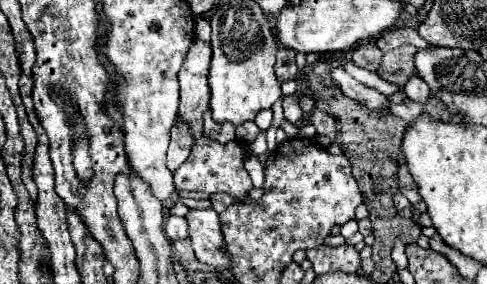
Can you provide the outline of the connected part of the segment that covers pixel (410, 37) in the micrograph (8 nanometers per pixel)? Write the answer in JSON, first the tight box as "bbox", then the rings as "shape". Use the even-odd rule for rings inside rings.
{"bbox":[376,27,431,53],"shape":[[[410,27],[384,31],[384,33],[378,37],[378,41],[376,41],[378,49],[382,49],[384,53],[386,53],[386,51],[392,51],[392,49],[396,49],[396,47],[402,47],[402,45],[406,45],[406,43],[412,43],[412,45],[416,45],[418,49],[428,49],[431,47],[431,45],[428,45],[428,43],[418,35],[416,29],[410,29]]]}

